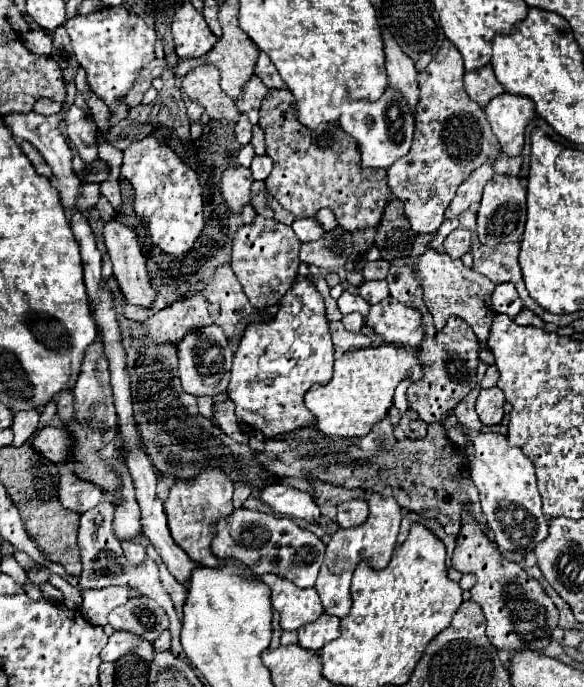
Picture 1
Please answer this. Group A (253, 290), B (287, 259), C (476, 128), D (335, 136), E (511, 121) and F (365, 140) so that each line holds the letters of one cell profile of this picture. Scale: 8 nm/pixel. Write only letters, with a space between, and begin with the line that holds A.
A B
C
D
E
F

